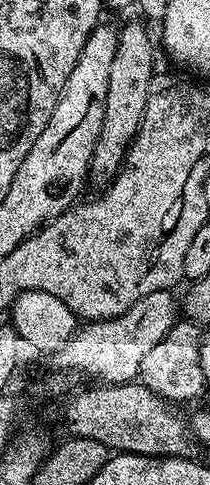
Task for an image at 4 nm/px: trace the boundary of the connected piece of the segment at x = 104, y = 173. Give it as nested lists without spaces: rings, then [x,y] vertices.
[[[127,23],[118,28],[117,54],[109,69],[109,93],[105,93],[105,117],[101,121],[89,172],[90,178],[95,178],[99,185],[110,183],[122,169],[131,142],[139,132],[141,117],[145,117],[145,105],[151,96],[153,80],[157,74],[151,35],[142,27],[144,24],[139,23]]]

